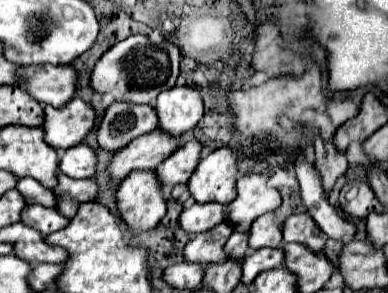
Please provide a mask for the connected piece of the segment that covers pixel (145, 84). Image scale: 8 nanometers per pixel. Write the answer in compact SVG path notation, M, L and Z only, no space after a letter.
M132 35L114 47L110 47L96 63L90 75L90 87L96 93L112 93L116 101L124 103L146 103L154 107L158 93L168 91L176 85L180 65L180 49L170 41L154 45L144 35Z

